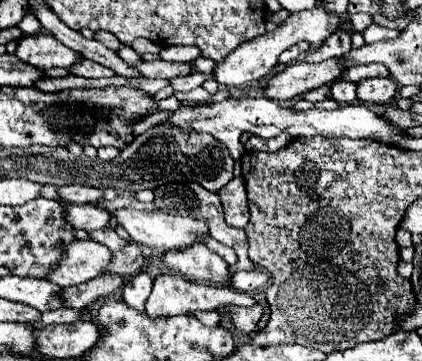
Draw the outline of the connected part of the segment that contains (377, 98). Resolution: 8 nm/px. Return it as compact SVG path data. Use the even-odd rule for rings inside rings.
M369 78L357 84L357 98L361 102L391 104L397 98L399 86L391 78Z

